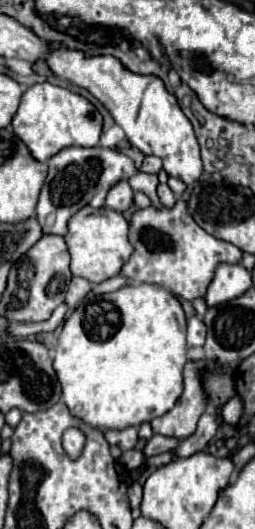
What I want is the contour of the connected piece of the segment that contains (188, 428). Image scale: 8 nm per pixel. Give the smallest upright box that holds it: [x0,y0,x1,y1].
[150,360,206,440]

